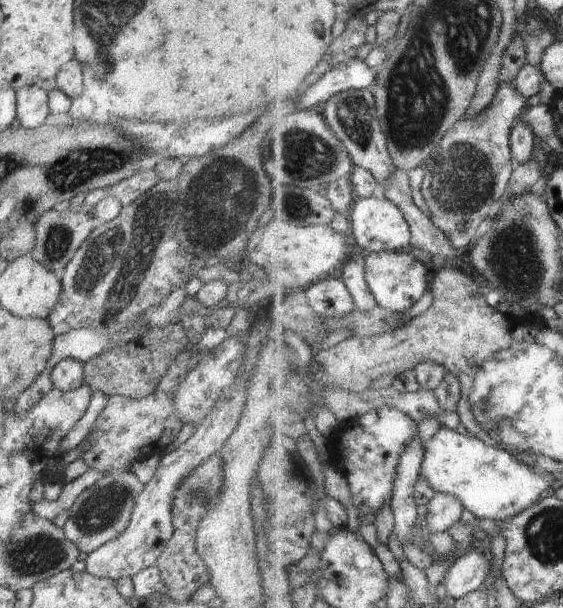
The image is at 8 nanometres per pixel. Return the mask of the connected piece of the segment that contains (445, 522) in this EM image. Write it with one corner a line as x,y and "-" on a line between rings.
437,493
429,503
429,514
424,519
431,532
447,532
461,520
465,509
465,502
459,496

